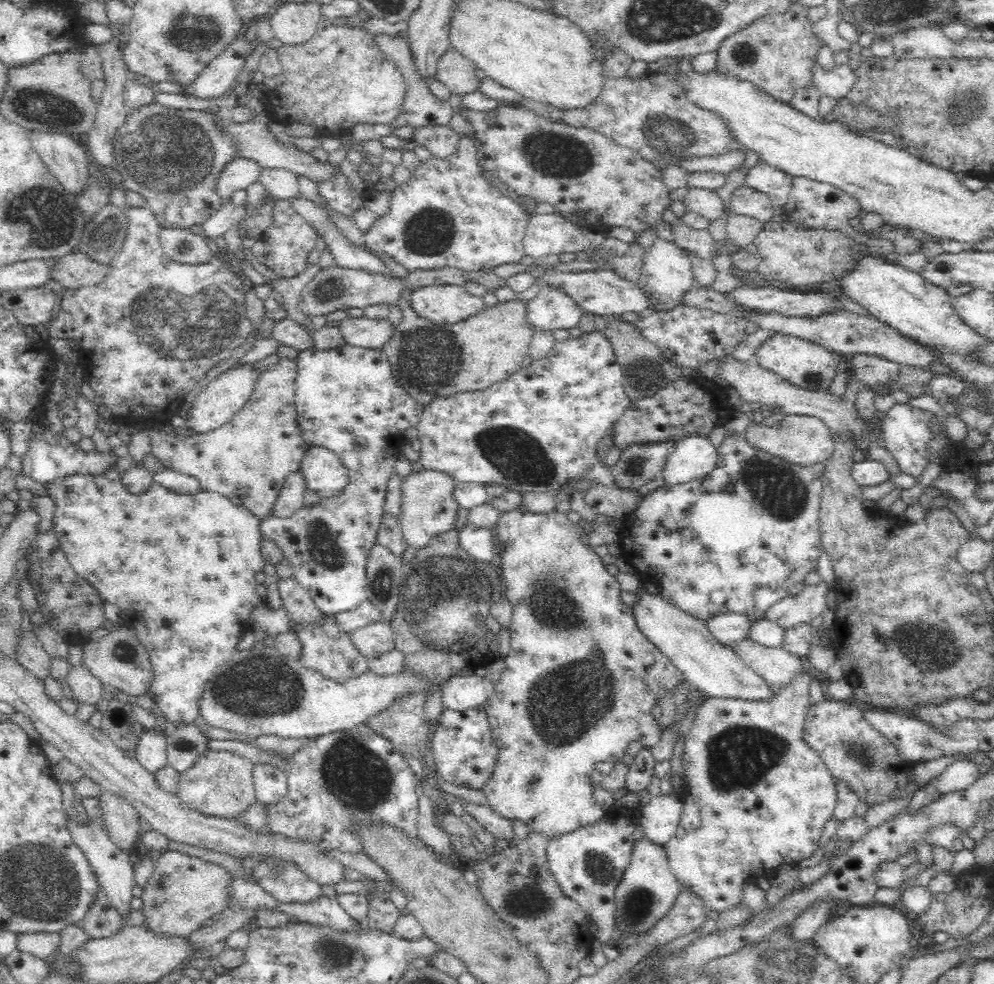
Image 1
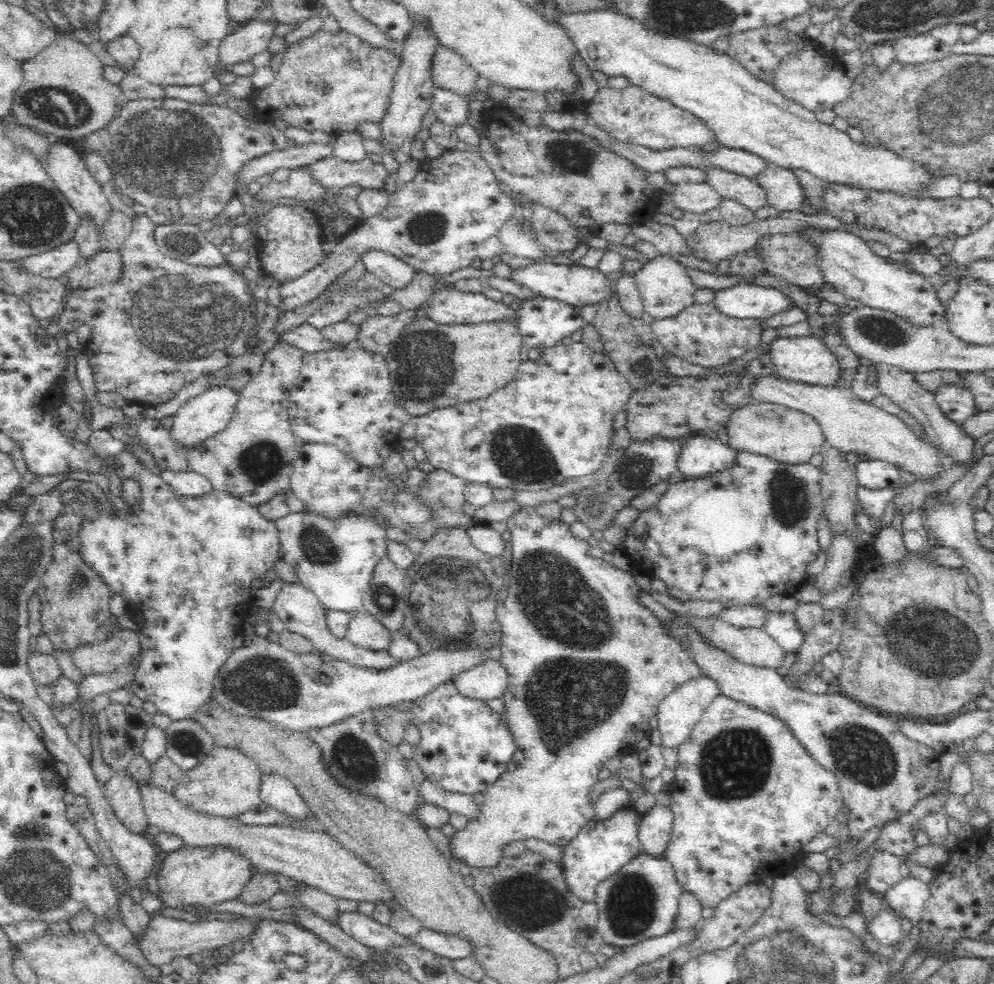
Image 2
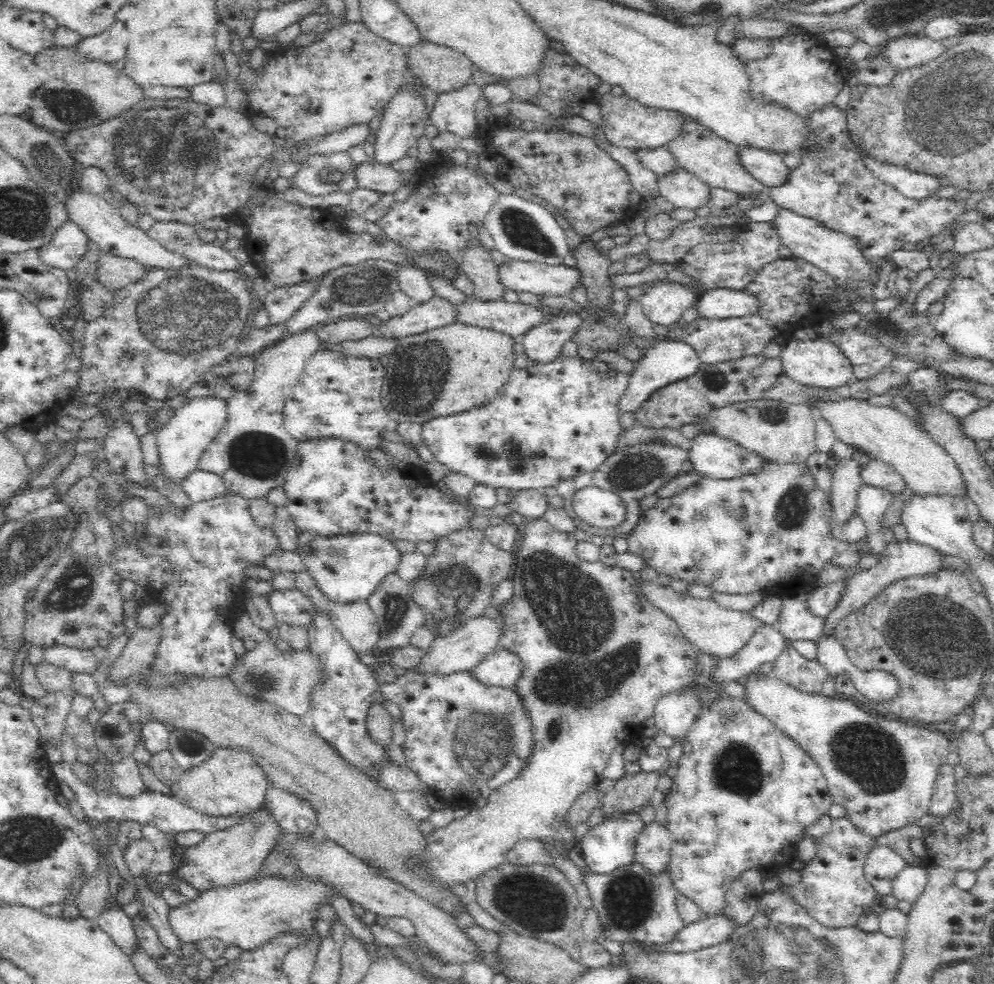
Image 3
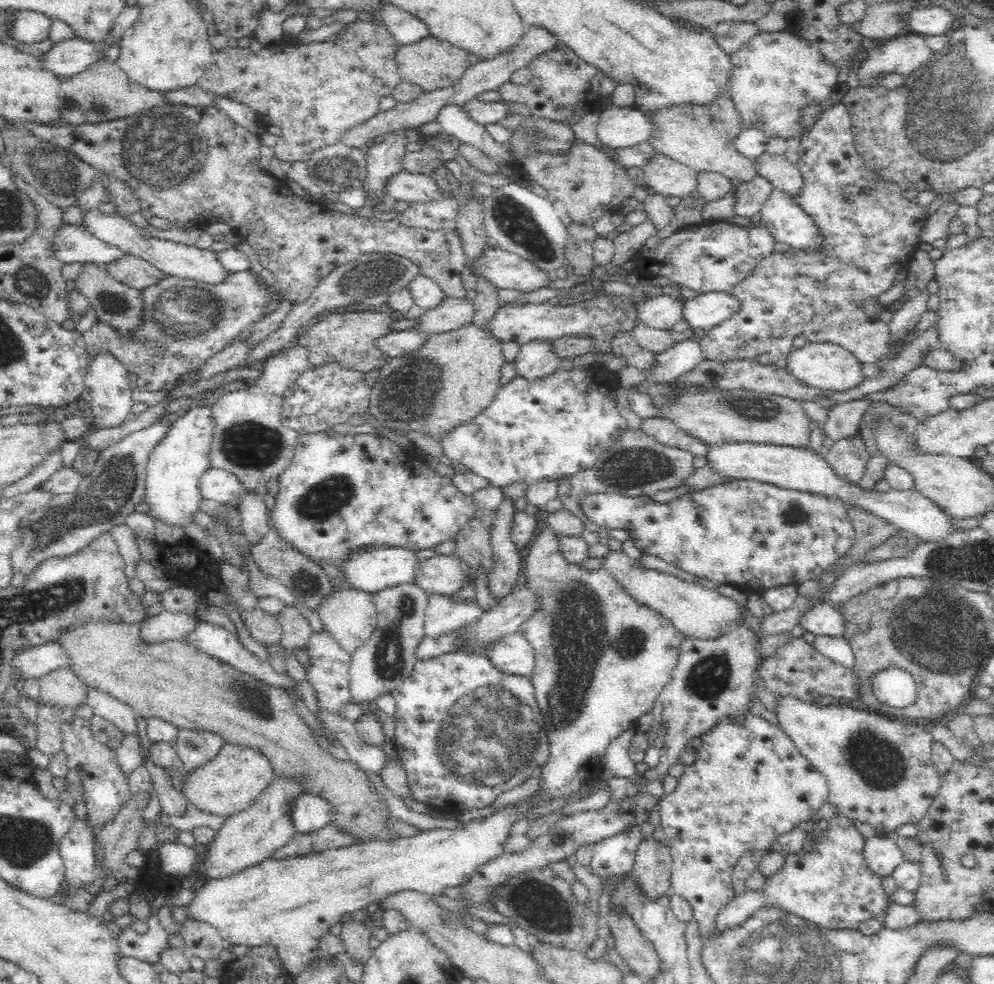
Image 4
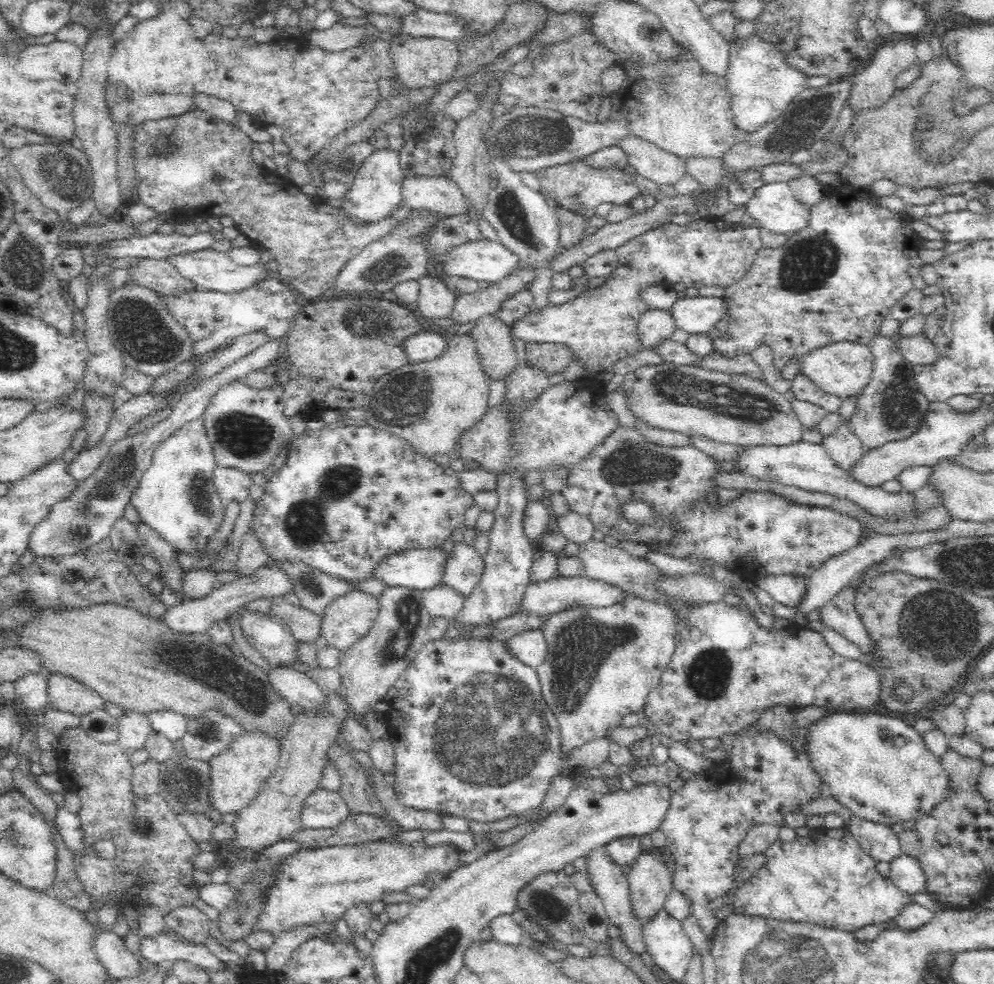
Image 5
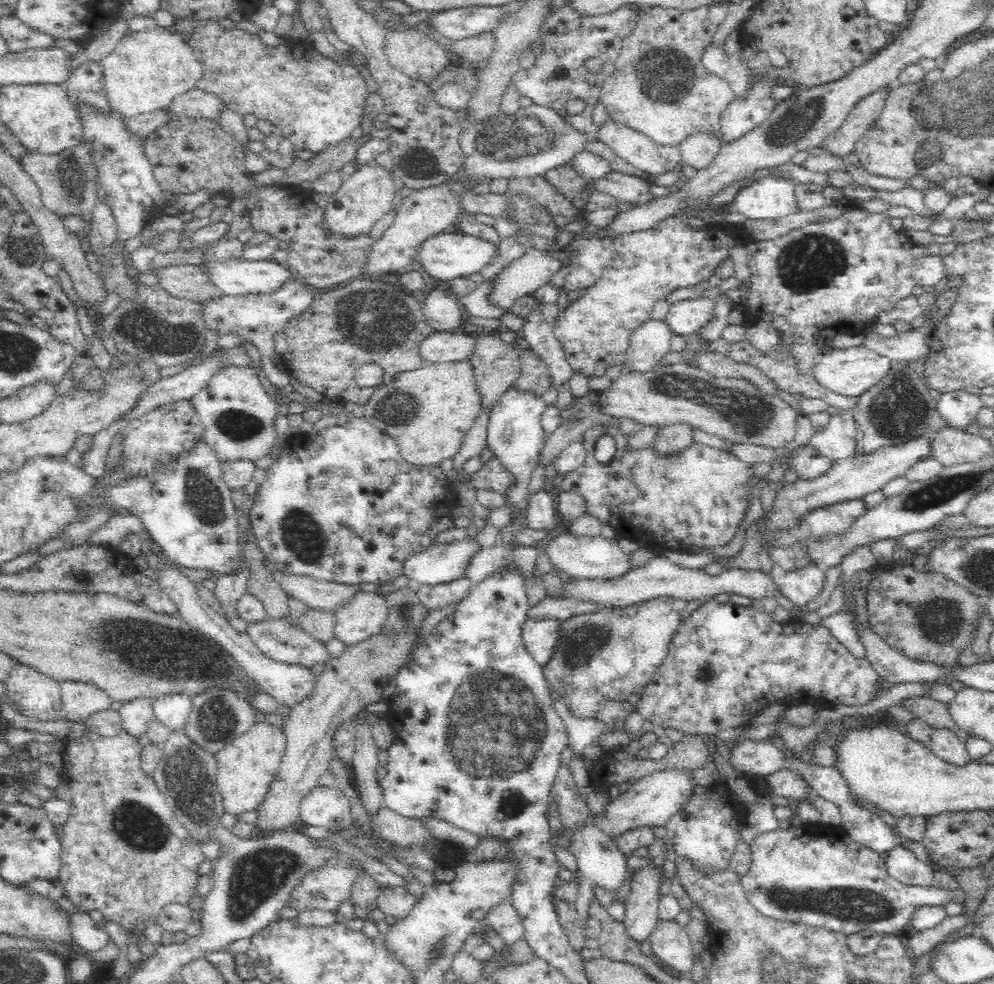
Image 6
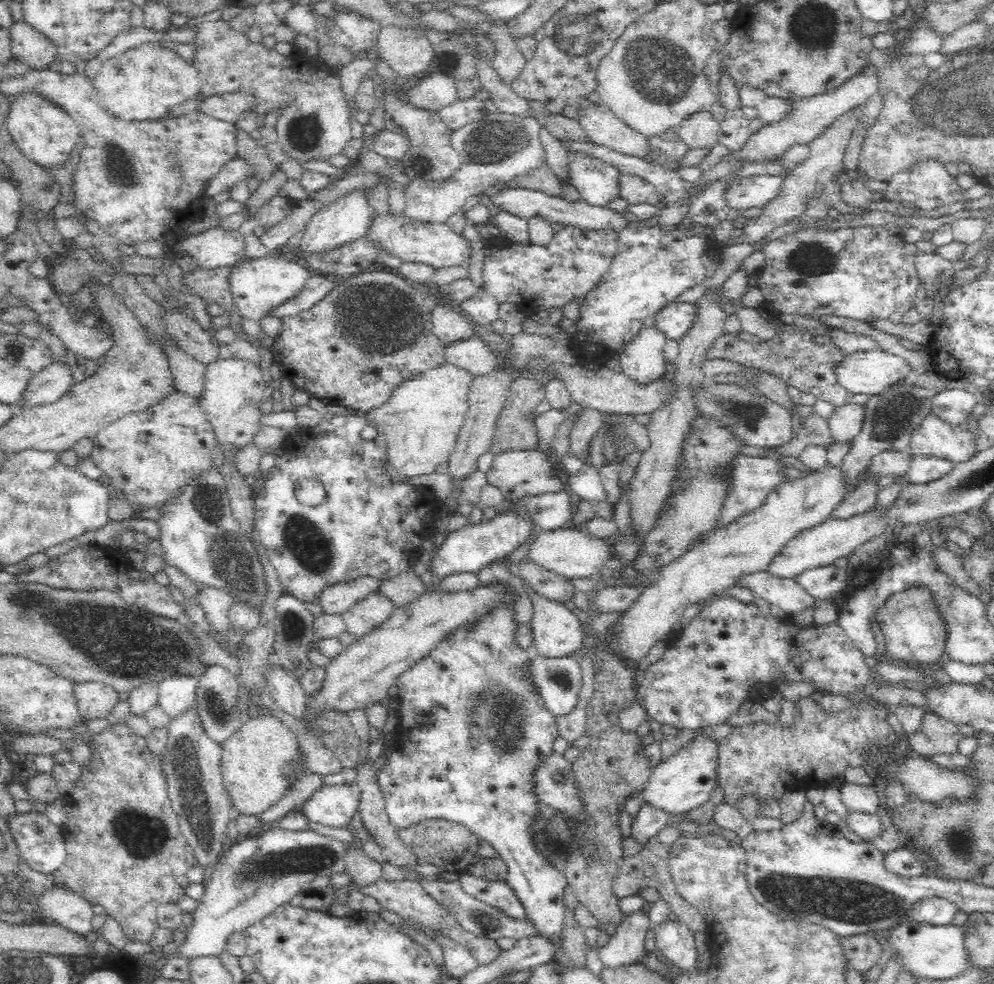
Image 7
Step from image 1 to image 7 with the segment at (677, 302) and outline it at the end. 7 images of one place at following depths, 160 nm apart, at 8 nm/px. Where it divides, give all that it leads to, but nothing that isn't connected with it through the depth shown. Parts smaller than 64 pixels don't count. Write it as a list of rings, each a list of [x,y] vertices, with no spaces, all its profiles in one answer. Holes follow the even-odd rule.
[[[653,326],[644,327],[625,345],[613,364],[630,381],[640,386],[650,385],[666,372],[663,352],[666,340]]]

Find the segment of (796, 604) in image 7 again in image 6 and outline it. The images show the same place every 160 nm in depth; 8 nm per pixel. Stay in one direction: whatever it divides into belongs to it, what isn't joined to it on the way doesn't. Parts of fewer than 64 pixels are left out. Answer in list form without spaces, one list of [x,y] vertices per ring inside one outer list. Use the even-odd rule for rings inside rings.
[[[655,555],[646,564],[628,569],[626,574],[606,580],[577,580],[563,584],[563,593],[560,597],[582,597],[582,599],[594,599],[602,601],[608,606],[620,607],[644,602],[662,595],[670,595],[686,599],[686,602],[700,600],[700,598],[724,599],[726,596],[739,594],[750,599],[776,598],[783,596],[782,589],[771,573],[760,570],[740,569],[728,567],[725,572],[716,576],[710,576],[703,569],[690,569],[680,567],[670,561],[664,555]]]

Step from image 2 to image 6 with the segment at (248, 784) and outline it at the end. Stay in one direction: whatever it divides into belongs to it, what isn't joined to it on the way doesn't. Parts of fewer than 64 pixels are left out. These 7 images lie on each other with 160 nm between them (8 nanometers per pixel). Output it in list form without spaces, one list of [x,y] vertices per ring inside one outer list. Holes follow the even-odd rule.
[[[268,722],[255,723],[240,736],[229,742],[216,755],[217,783],[224,799],[225,812],[238,815],[258,810],[266,800],[282,756],[287,746],[283,727]]]

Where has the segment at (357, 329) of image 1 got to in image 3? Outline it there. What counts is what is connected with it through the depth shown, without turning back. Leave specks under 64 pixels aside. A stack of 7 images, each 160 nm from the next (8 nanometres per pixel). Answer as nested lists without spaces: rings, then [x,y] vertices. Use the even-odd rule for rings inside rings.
[[[436,295],[430,302],[412,305],[406,314],[391,317],[379,326],[374,326],[372,335],[406,338],[457,322],[458,305]]]

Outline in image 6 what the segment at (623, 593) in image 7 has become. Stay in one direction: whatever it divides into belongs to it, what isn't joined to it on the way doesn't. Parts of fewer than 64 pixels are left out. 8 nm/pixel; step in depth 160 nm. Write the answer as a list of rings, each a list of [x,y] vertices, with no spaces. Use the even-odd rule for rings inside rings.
[[[546,596],[532,606],[528,610],[528,617],[558,617],[564,621],[573,616],[580,614],[594,614],[600,612],[604,608],[612,606],[602,603],[602,601],[594,601],[594,599],[582,599],[582,597],[551,597]]]

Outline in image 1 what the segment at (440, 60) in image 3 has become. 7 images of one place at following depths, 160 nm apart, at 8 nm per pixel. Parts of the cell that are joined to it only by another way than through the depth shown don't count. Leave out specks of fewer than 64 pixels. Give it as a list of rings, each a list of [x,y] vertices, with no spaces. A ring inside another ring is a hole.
[[[450,47],[438,59],[435,79],[452,94],[463,97],[479,90],[481,74],[473,62]]]

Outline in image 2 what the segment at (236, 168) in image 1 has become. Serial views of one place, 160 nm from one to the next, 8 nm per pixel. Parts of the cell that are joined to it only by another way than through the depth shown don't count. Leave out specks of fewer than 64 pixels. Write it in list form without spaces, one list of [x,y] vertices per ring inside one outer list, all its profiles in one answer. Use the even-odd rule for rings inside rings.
[[[330,137],[327,141],[310,141],[292,145],[280,150],[272,150],[269,154],[256,158],[248,165],[242,166],[238,188],[244,188],[256,178],[272,174],[280,168],[292,170],[304,165],[320,163],[334,155],[334,144],[338,137]]]

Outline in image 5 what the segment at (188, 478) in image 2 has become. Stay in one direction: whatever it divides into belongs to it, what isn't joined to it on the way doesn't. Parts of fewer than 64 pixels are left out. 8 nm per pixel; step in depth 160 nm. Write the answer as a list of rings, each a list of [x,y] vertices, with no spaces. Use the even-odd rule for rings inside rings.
[[[217,466],[214,470],[215,486],[219,489],[218,493],[226,502],[244,502],[249,495],[252,486],[251,473],[244,472],[238,468],[226,468]]]

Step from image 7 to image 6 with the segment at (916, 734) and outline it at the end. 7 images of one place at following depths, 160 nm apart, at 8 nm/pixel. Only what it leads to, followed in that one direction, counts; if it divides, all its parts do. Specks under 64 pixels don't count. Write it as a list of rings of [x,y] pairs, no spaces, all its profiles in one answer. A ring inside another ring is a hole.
[[[931,727],[927,739],[921,742],[934,756],[946,762],[962,766],[972,760],[967,753],[965,742],[952,727]]]

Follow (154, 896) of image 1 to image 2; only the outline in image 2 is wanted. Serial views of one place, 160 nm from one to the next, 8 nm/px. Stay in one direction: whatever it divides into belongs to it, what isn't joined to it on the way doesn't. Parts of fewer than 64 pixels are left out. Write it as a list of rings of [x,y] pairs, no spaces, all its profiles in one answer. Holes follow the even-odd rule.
[[[182,846],[179,850],[169,853],[165,860],[160,865],[156,878],[160,884],[161,894],[158,898],[169,908],[185,909],[185,906],[194,908],[210,908],[212,905],[221,904],[223,901],[238,899],[242,893],[242,889],[254,877],[255,865],[247,854],[227,848],[226,846],[210,846],[210,848],[202,848],[200,846]]]

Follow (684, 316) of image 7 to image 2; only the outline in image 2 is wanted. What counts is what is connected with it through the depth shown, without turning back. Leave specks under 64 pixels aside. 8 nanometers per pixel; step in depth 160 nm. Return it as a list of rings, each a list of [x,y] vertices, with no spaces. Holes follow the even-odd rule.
[[[736,284],[714,293],[713,305],[730,318],[770,318],[794,303],[778,289],[758,284]]]

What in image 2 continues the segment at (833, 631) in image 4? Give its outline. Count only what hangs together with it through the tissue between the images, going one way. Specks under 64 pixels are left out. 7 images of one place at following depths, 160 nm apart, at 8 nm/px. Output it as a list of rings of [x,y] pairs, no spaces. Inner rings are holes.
[[[795,611],[770,612],[764,627],[785,652],[796,653],[805,642],[807,632],[798,625]]]

